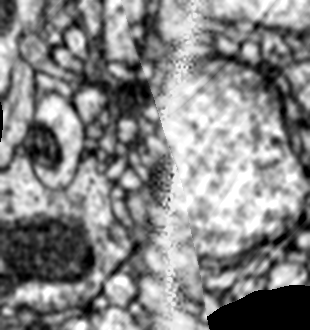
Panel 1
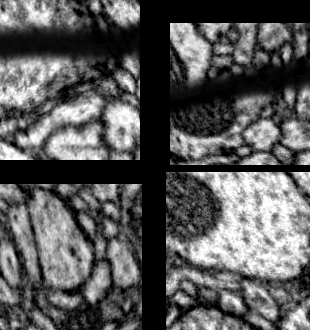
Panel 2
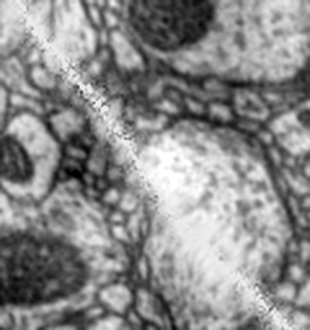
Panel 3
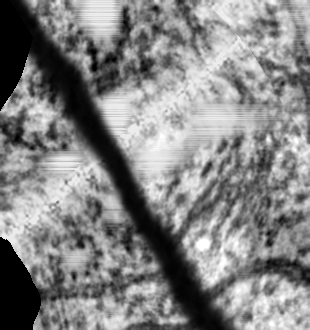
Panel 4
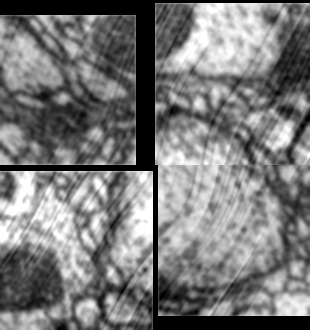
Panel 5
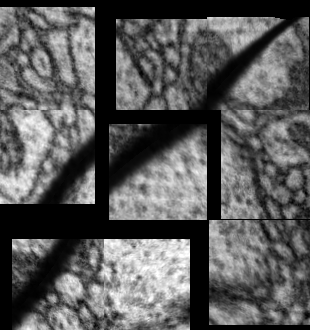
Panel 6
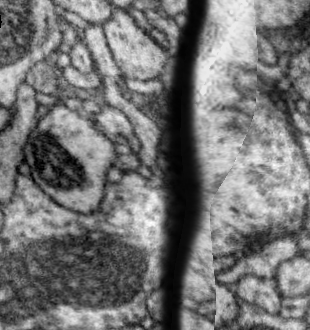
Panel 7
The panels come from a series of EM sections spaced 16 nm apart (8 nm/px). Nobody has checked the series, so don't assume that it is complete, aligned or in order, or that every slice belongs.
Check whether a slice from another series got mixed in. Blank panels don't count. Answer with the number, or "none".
4

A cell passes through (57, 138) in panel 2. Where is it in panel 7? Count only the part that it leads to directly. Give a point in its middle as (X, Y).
(258, 291)

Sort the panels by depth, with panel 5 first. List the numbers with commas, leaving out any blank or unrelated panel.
5, 1, 3, 2, 6, 7

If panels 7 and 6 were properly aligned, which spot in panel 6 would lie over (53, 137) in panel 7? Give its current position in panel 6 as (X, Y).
(9, 112)

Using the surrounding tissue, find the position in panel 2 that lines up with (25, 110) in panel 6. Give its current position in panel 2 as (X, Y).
(182, 33)

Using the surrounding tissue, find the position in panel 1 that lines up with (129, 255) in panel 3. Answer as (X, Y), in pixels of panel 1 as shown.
(132, 240)

